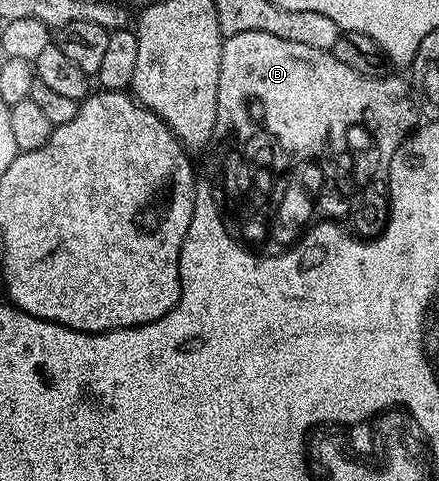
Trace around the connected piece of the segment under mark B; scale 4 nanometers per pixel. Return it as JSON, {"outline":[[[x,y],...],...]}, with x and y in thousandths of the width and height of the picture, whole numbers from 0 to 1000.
{"outline":[[[547,64],[547,73],[515,77],[506,89],[501,114],[501,173],[497,198],[503,216],[515,222],[547,222],[567,210],[588,212],[597,222],[692,222],[731,206],[752,202],[774,206],[788,220],[784,233],[793,247],[820,247],[843,268],[861,274],[861,301],[872,322],[891,326],[923,297],[925,287],[943,274],[957,252],[957,227],[948,202],[934,195],[938,177],[916,160],[834,160],[827,152],[802,148],[802,139],[784,139],[759,108],[720,98],[692,98],[692,89],[665,89],[656,81],[638,81],[631,73],[610,73],[610,64]]]}

